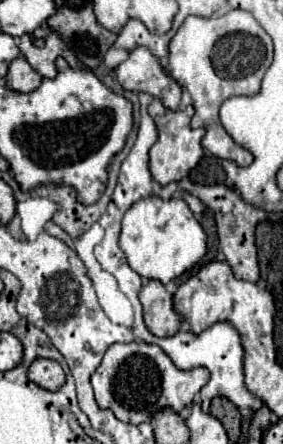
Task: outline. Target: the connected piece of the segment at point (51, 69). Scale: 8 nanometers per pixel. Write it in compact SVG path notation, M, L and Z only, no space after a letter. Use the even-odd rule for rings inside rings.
M42 26L38 28L32 36L22 36L20 38L20 54L28 60L28 64L44 78L54 78L56 76L56 66L54 60L62 56L72 68L78 68L78 60L66 46L62 46L62 40L58 34L54 34L50 28ZM36 40L42 40L44 46L36 46Z

